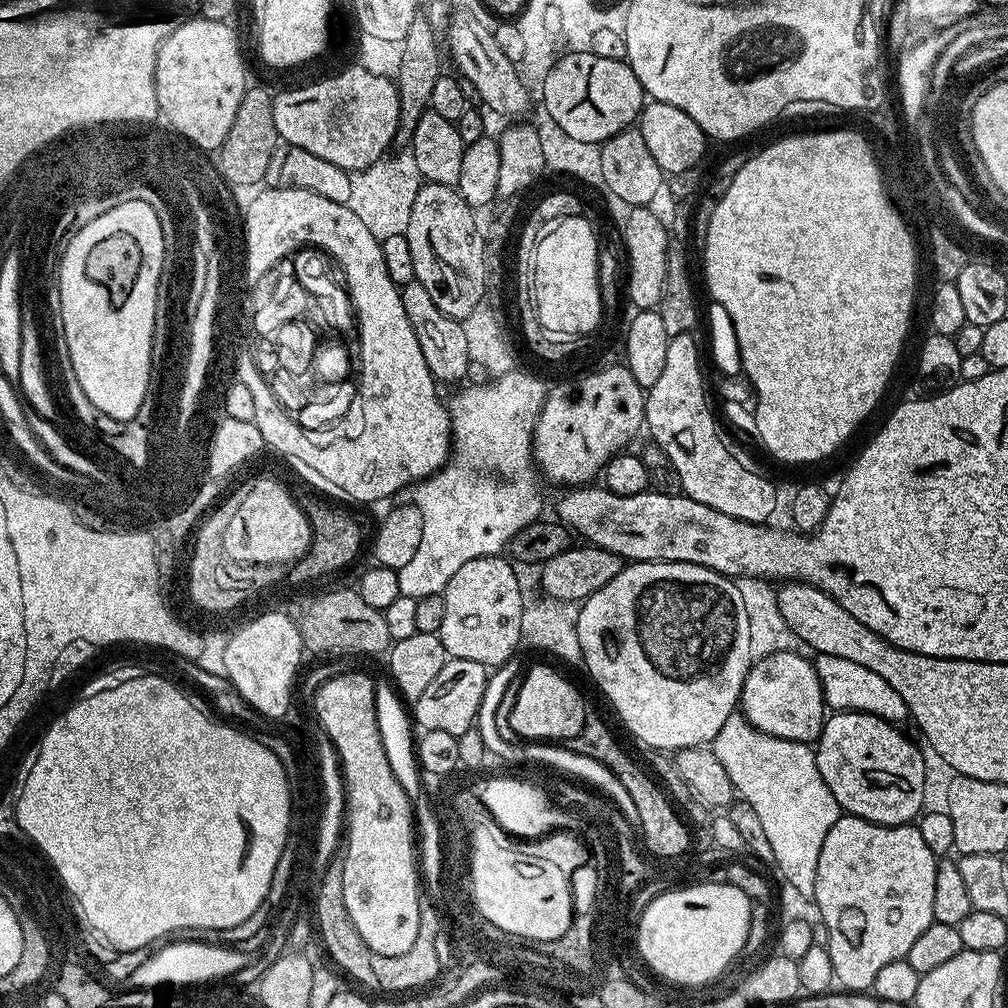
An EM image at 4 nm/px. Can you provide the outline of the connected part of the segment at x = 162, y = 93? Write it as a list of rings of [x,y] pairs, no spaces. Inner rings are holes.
[[[193,18],[193,20],[185,19],[185,24],[177,23],[173,27],[171,34],[162,42],[162,46],[158,50],[158,58],[154,65],[154,95],[158,98],[158,106],[161,112],[166,112],[168,116],[175,121],[176,127],[184,129],[188,136],[192,136],[194,140],[205,145],[216,145],[217,141],[224,141],[226,134],[230,134],[230,126],[234,126],[234,114],[238,114],[238,102],[242,102],[244,97],[244,89],[246,81],[244,81],[244,56],[240,53],[240,40],[236,37],[236,32],[228,22],[214,22],[213,20],[201,20]]]

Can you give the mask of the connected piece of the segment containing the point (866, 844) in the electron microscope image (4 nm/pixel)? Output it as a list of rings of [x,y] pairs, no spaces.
[[[842,814],[838,818],[838,822],[834,822],[834,826],[830,826],[830,834],[826,834],[826,842],[822,842],[822,854],[818,854],[818,874],[814,882],[814,903],[816,903],[817,910],[820,911],[821,918],[824,919],[825,926],[829,928],[826,947],[830,954],[830,962],[834,966],[836,980],[844,987],[841,989],[852,994],[860,994],[871,989],[878,970],[882,970],[882,966],[886,966],[886,962],[905,959],[910,946],[914,946],[918,934],[922,934],[922,930],[926,930],[926,926],[934,923],[932,915],[934,914],[934,878],[936,877],[937,863],[938,857],[926,846],[925,839],[920,835],[918,828],[912,824],[875,824],[862,819],[860,816]]]

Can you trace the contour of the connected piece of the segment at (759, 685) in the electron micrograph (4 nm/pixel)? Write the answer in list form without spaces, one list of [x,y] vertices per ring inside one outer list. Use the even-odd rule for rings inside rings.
[[[796,650],[776,652],[757,659],[744,679],[738,708],[759,732],[811,745],[820,739],[826,719],[826,705],[815,663],[799,654]]]

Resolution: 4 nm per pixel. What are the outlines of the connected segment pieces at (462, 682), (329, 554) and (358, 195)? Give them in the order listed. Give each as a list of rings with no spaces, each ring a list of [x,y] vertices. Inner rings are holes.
[[[448,659],[442,666],[442,671],[435,676],[434,682],[430,682],[430,687],[422,694],[422,698],[414,701],[415,723],[420,723],[424,732],[446,730],[446,734],[455,736],[466,734],[466,730],[477,723],[489,679],[489,669],[478,662]]]
[[[306,485],[295,488],[293,496],[303,510],[312,530],[312,540],[307,551],[286,572],[286,582],[298,586],[334,573],[348,565],[358,554],[362,544],[359,524],[338,506],[334,506],[308,492]]]
[[[407,150],[387,155],[370,167],[351,173],[350,178],[351,198],[348,208],[365,223],[376,240],[382,242],[396,234],[405,234],[412,202],[424,180],[412,152]]]

